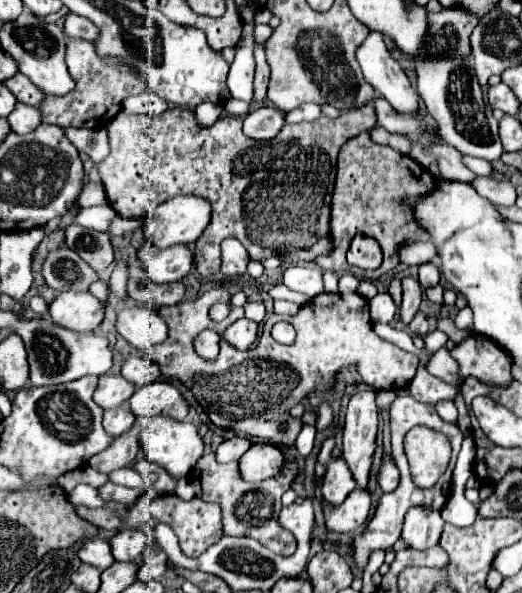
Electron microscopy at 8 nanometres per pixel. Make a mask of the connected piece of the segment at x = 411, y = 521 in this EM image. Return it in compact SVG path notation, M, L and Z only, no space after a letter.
M415 506L407 512L401 540L415 550L427 550L439 544L443 532L443 518L439 510Z

